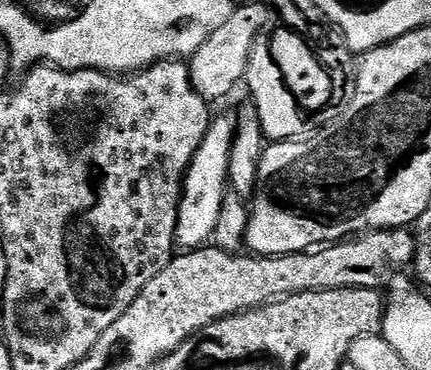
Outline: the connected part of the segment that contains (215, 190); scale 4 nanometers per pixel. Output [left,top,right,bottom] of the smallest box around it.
[174,120,234,251]

